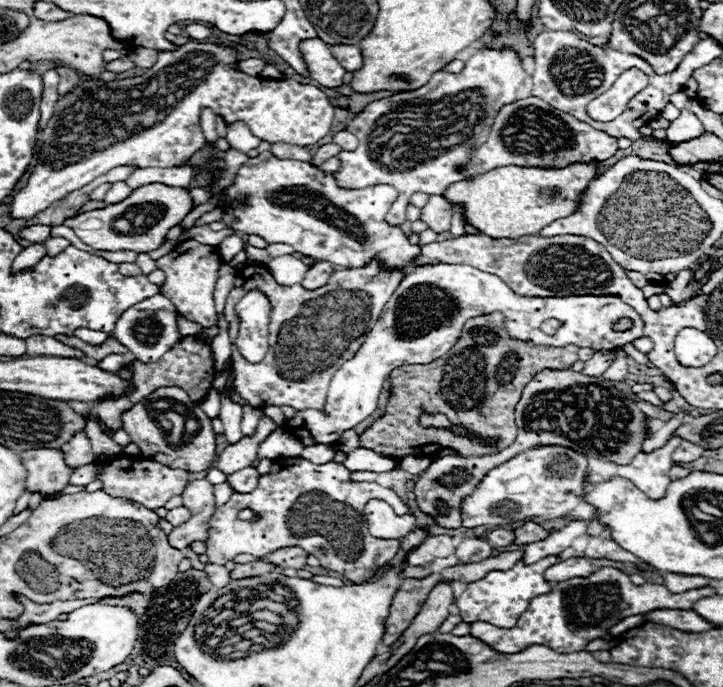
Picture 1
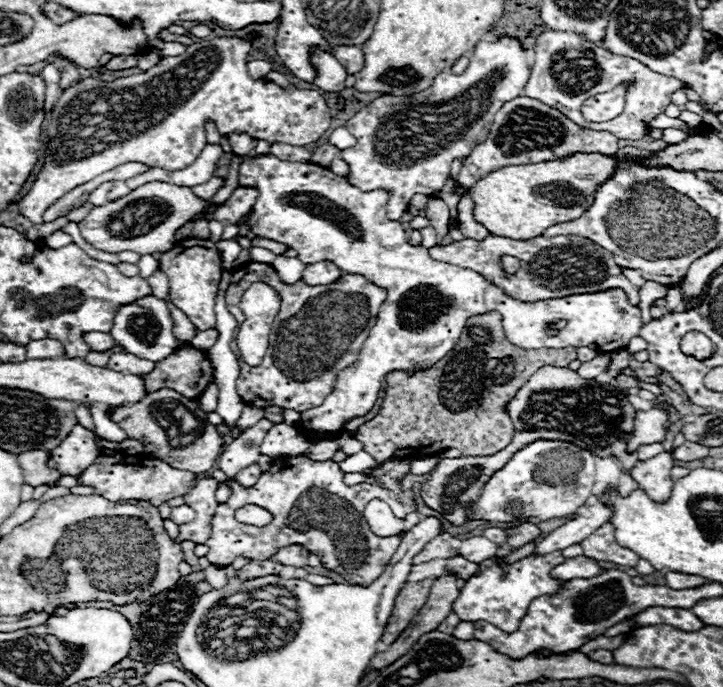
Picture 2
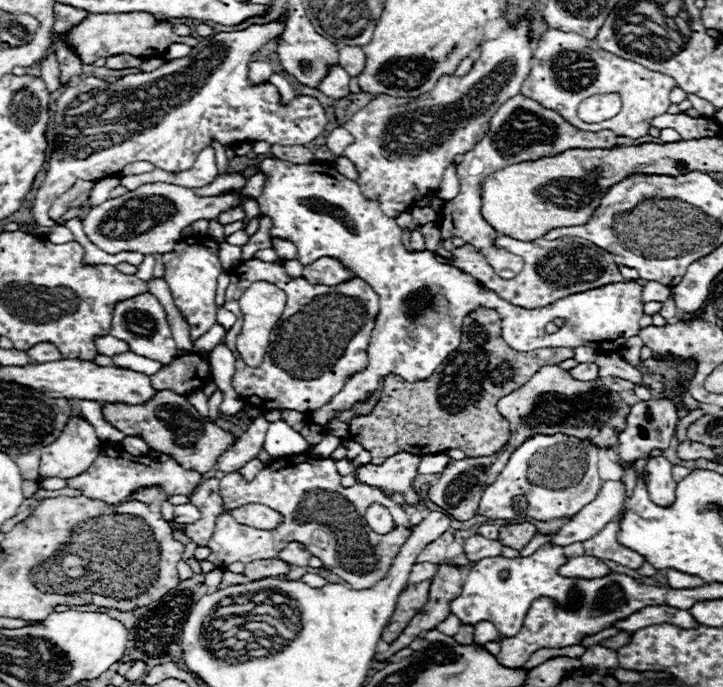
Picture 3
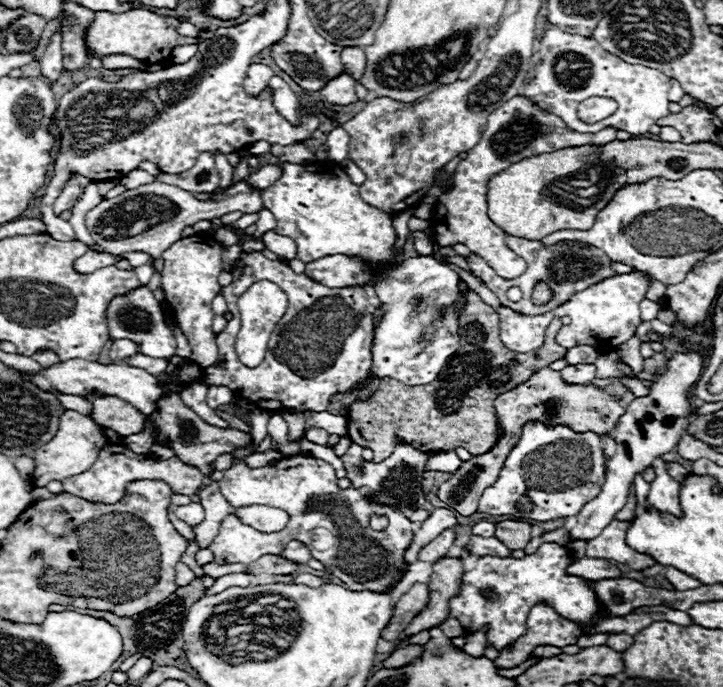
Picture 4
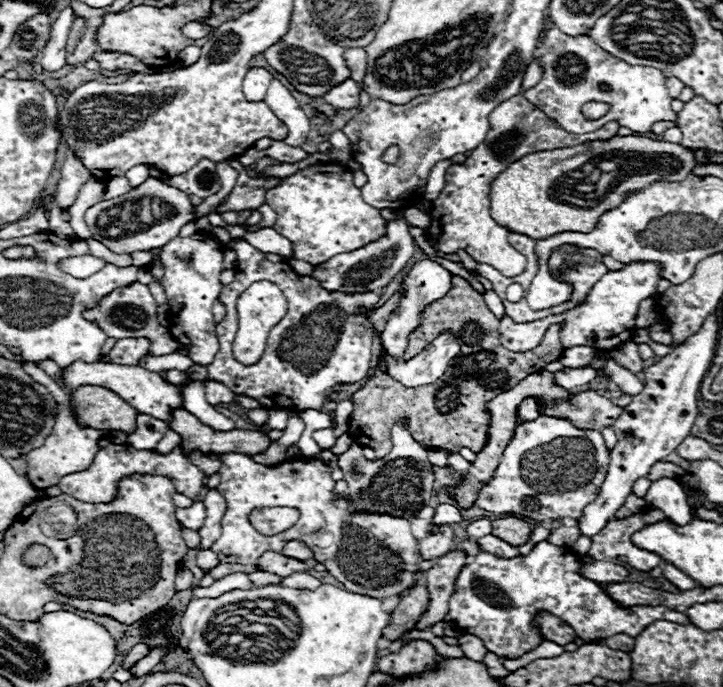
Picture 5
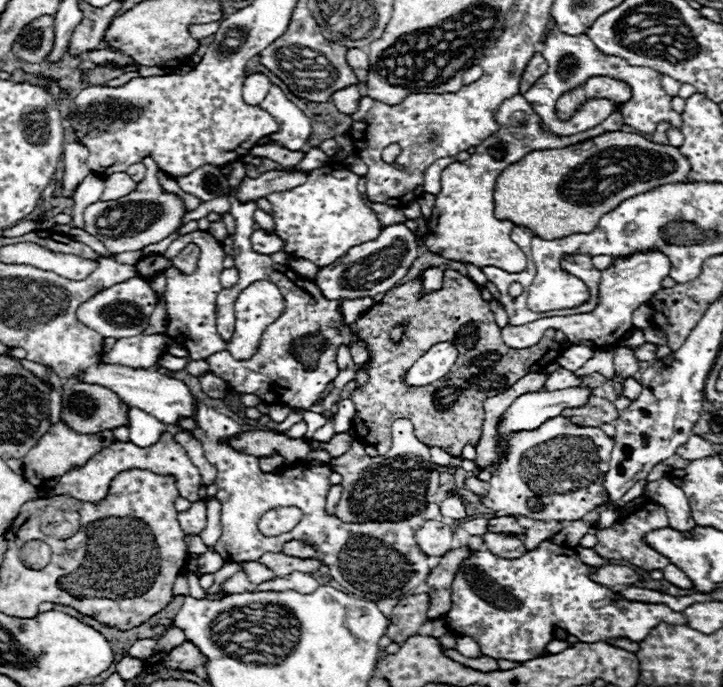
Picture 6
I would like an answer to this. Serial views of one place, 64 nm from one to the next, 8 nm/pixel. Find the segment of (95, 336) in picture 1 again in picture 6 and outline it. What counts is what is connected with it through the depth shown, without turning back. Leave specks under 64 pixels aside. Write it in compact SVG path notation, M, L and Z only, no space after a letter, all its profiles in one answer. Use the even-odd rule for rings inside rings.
M150 334L150 336L132 336L116 340L110 352L102 356L108 364L120 364L130 368L152 368L156 364L156 358L164 354L164 336L162 334Z

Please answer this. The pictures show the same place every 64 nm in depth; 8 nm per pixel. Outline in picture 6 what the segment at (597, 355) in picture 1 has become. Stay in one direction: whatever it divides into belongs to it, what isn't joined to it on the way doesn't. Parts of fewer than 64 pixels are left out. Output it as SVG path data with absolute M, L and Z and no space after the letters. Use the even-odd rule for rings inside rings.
M558 368L556 372L552 372L548 376L548 382L546 382L546 390L564 390L564 388L574 388L574 386L580 386L584 378L576 376L574 372L566 370L566 368Z

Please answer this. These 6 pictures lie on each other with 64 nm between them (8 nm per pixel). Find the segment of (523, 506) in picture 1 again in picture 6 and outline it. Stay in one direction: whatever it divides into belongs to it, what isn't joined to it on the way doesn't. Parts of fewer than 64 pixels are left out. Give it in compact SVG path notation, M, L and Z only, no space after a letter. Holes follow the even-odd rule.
M556 416L546 420L538 430L514 432L508 444L506 458L490 478L488 496L480 498L486 508L534 520L582 520L606 502L604 476L614 440L600 428L576 426L568 418Z

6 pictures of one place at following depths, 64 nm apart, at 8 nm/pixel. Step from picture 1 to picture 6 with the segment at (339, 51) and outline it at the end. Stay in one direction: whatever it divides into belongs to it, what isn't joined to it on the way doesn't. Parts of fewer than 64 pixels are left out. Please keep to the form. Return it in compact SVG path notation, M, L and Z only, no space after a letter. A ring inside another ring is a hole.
M348 48L346 52L346 62L352 68L352 72L356 74L356 78L360 82L366 80L368 70L370 70L370 62L368 62L368 52L360 50L360 48Z

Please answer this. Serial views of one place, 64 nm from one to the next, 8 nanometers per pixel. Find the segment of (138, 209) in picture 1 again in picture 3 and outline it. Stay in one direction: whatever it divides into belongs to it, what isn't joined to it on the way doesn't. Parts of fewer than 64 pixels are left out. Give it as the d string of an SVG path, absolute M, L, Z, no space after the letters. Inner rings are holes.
M154 182L144 184L124 196L106 200L100 206L92 206L88 216L84 218L84 232L100 250L108 254L118 252L140 252L140 254L166 254L172 252L172 244L180 240L182 228L196 220L214 220L220 212L234 208L236 204L244 206L246 216L244 225L258 216L256 200L240 200L236 192L212 198L200 198L190 188L180 188L174 184Z

